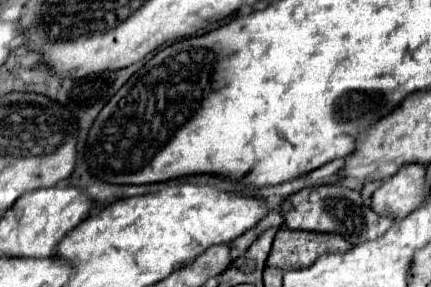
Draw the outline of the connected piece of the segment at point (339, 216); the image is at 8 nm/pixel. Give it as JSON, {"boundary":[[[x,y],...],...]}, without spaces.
{"boundary":[[[323,184],[315,188],[303,188],[281,204],[281,214],[285,220],[285,226],[291,230],[311,230],[311,232],[337,232],[351,244],[361,244],[367,240],[375,240],[377,236],[383,236],[387,228],[393,224],[389,218],[377,216],[361,198],[357,190],[337,186],[337,184]]]}

